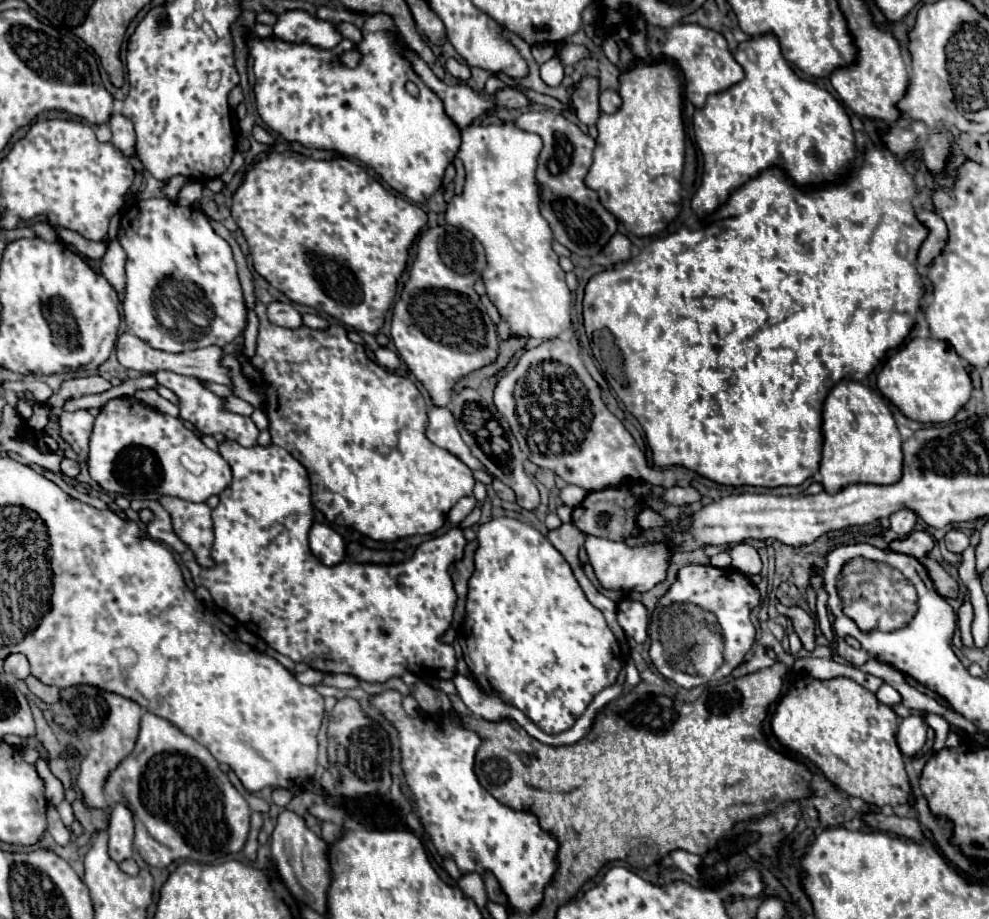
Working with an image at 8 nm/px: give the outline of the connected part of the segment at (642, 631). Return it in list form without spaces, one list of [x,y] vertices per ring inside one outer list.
[[[631,599],[619,601],[619,623],[623,625],[627,637],[637,643],[647,641],[647,611],[641,603]]]

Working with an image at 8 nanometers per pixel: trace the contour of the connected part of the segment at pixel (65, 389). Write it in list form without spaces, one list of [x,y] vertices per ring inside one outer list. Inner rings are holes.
[[[89,375],[89,377],[75,377],[75,379],[67,379],[61,383],[61,389],[57,393],[53,393],[53,397],[49,399],[51,407],[63,407],[63,403],[69,397],[79,397],[79,395],[91,395],[91,393],[103,393],[111,389],[111,383],[99,375]]]

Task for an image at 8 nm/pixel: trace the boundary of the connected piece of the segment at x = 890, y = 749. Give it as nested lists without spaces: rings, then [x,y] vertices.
[[[801,675],[795,687],[787,691],[777,703],[777,709],[771,717],[771,731],[781,745],[813,761],[825,773],[825,777],[839,789],[843,789],[847,795],[861,797],[863,801],[883,807],[907,803],[911,793],[909,777],[903,765],[903,755],[895,741],[897,719],[897,713],[889,705],[879,703],[875,693],[867,691],[865,687],[847,677],[833,677],[821,681],[813,679],[811,675]]]

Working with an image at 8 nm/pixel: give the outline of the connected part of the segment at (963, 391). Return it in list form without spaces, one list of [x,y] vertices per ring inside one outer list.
[[[909,339],[899,351],[895,351],[883,365],[877,377],[879,391],[909,419],[921,423],[945,423],[969,401],[973,383],[957,357],[955,349],[947,341],[939,339]]]

